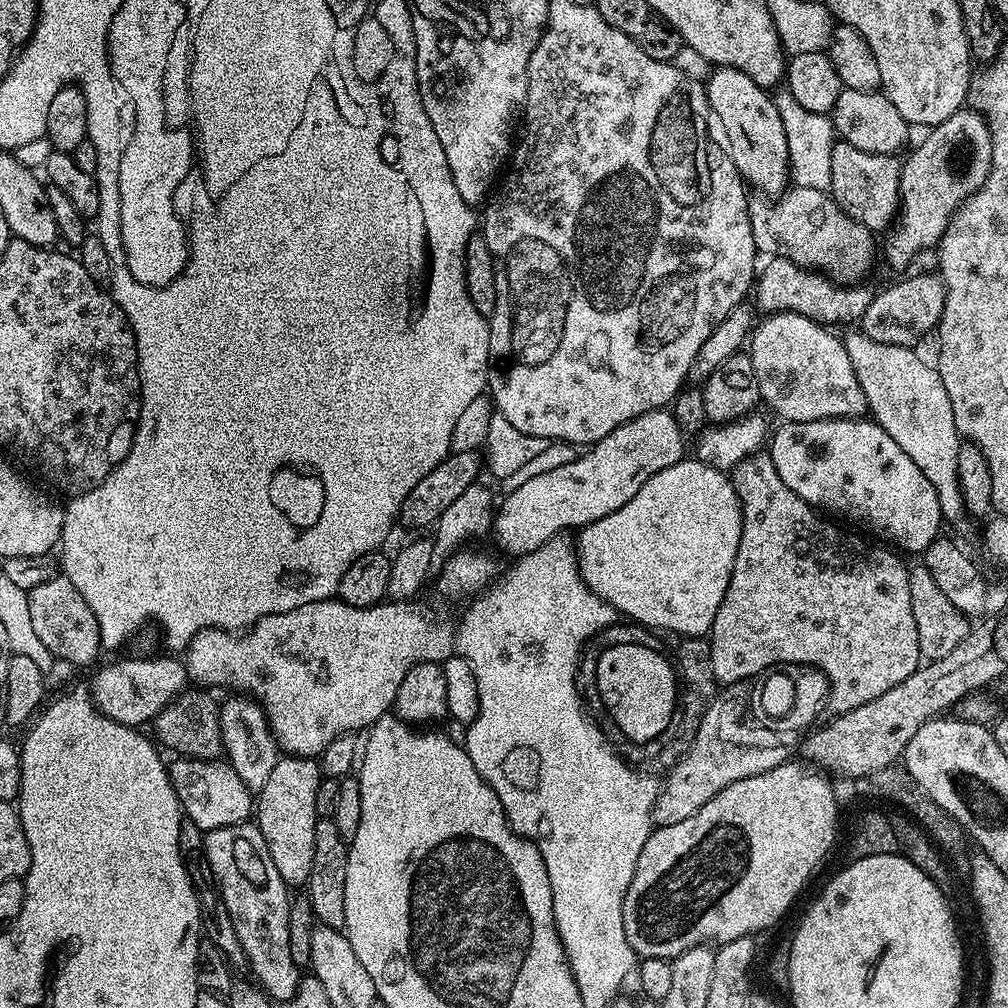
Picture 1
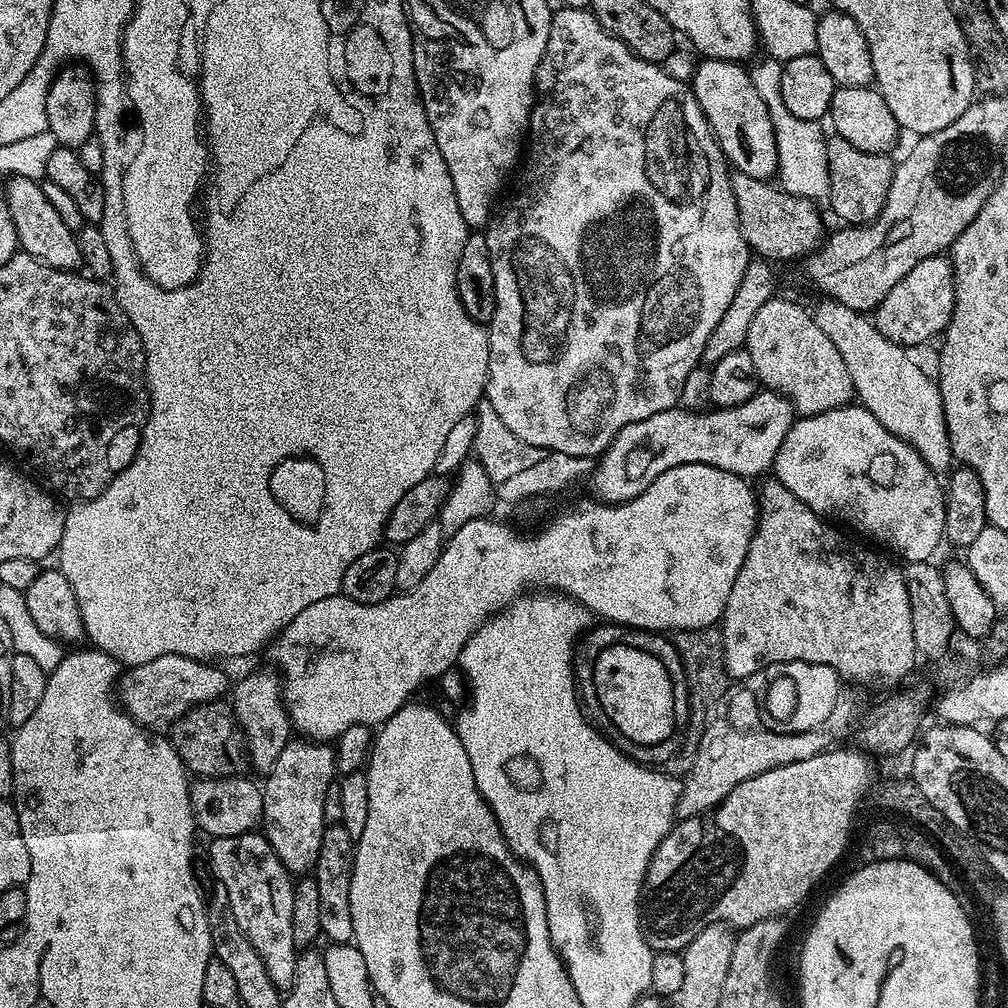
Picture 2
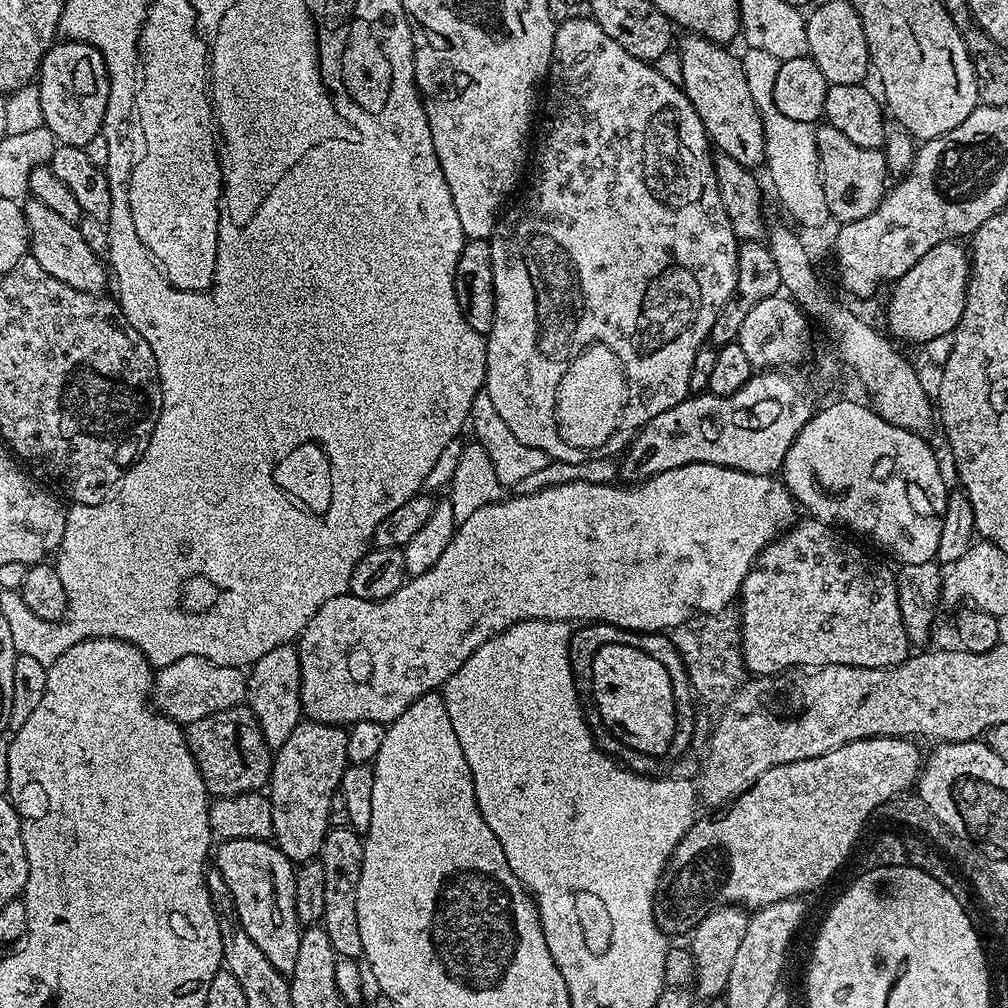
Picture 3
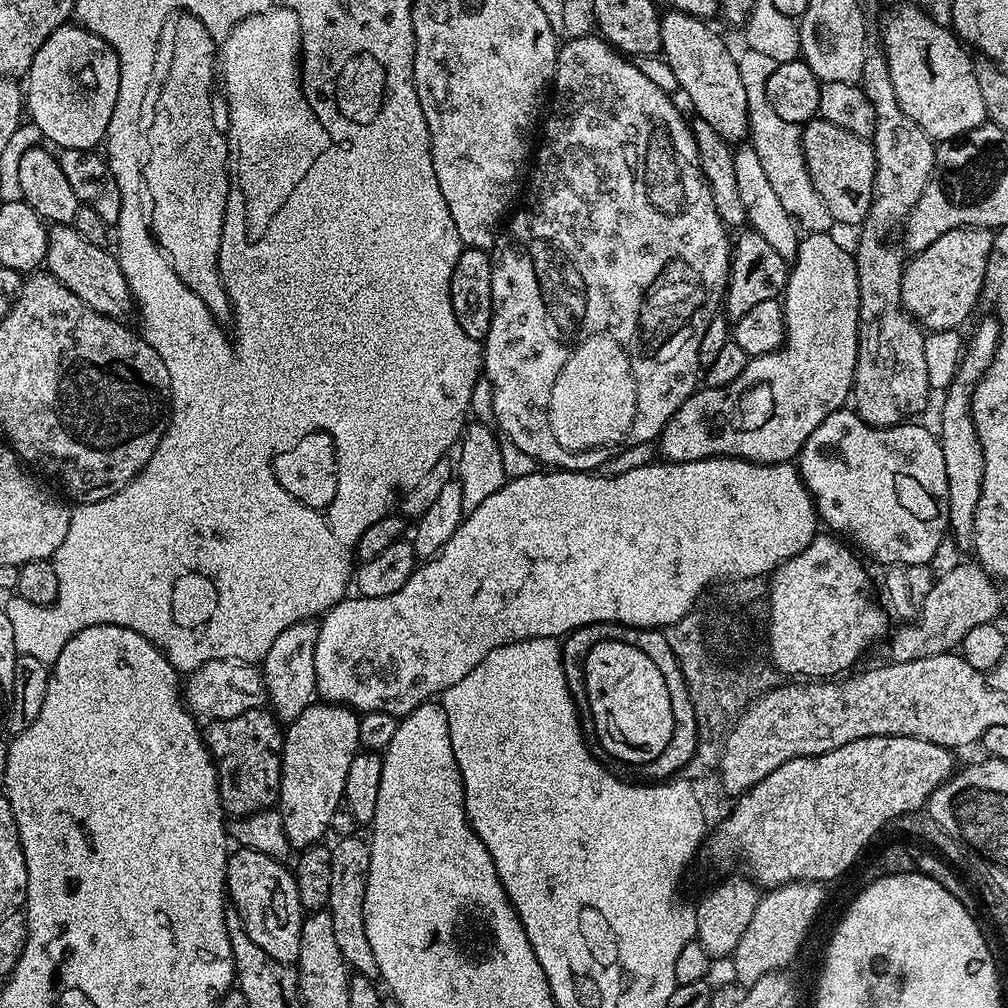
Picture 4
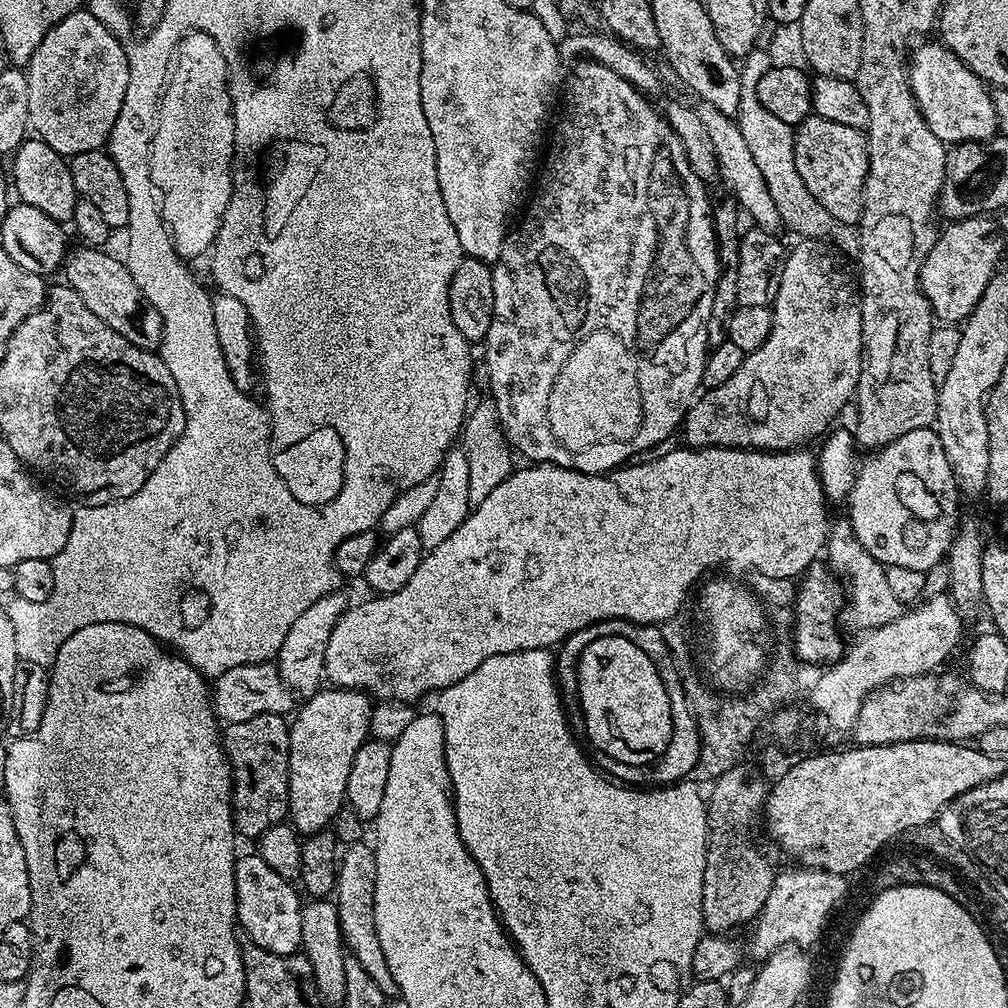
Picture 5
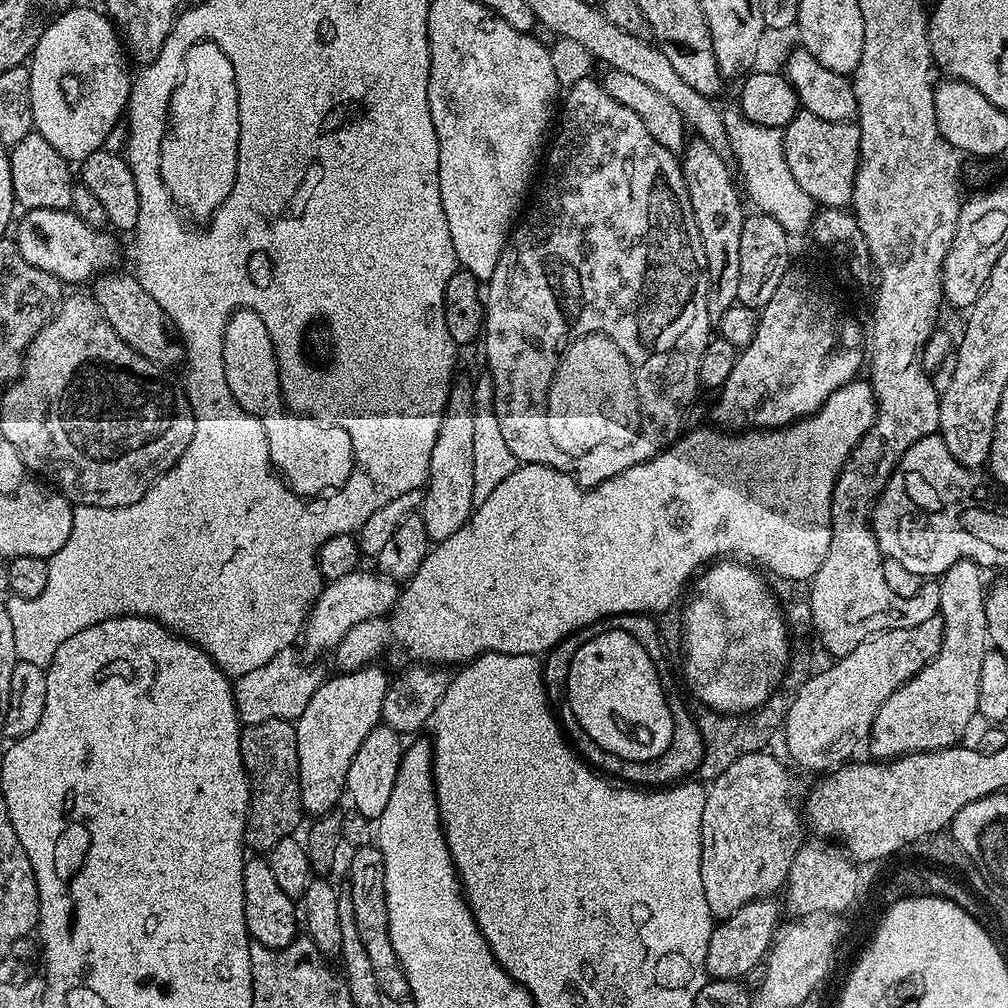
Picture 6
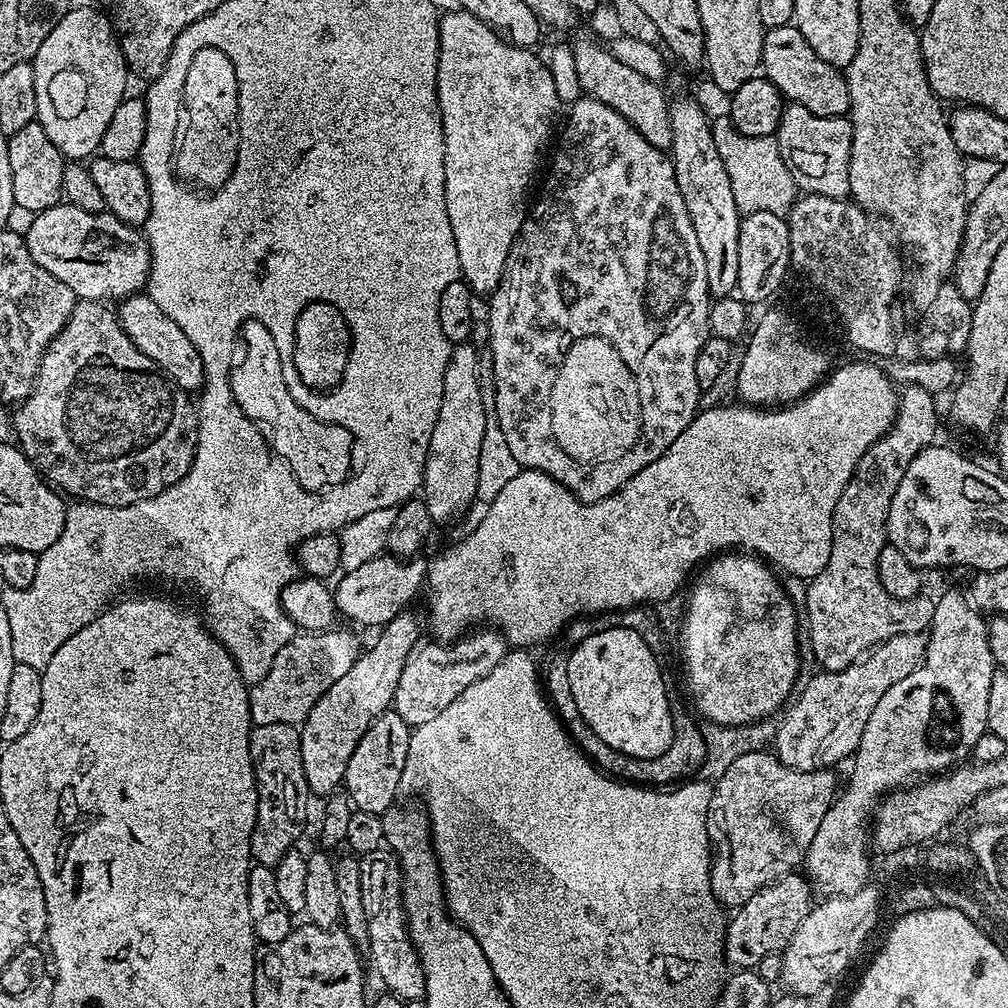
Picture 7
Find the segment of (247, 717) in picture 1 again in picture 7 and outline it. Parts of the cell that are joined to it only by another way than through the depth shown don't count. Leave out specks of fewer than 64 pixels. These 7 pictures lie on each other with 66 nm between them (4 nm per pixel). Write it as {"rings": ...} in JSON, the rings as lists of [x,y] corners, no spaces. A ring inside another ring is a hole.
{"rings":[[[381,554],[375,556],[370,562],[362,562],[358,570],[344,572],[343,575],[335,581],[334,584],[334,608],[337,613],[340,612],[348,620],[357,620],[360,624],[365,624],[373,630],[379,629],[385,624],[389,624],[399,612],[405,611],[408,604],[416,595],[421,595],[422,585],[426,580],[426,564],[420,561],[420,558],[401,558],[391,554]]]}

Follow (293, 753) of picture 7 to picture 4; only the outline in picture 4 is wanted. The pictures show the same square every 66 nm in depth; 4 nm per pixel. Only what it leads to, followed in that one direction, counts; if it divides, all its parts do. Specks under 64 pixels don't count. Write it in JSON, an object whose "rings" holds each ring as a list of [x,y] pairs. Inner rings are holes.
{"rings":[[[258,707],[238,714],[238,718],[211,721],[203,737],[208,755],[216,763],[220,803],[229,817],[252,816],[255,812],[271,809],[279,801],[284,732],[271,711]]]}

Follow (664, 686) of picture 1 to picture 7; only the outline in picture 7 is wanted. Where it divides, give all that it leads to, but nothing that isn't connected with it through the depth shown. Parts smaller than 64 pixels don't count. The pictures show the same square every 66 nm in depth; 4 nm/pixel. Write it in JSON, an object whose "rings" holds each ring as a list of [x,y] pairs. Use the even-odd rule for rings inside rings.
{"rings":[[[604,628],[595,630],[588,637],[581,640],[572,649],[573,652],[568,656],[568,664],[566,663],[566,671],[568,673],[568,690],[567,695],[570,697],[572,707],[577,717],[588,723],[588,728],[594,735],[600,739],[599,743],[605,748],[612,749],[613,753],[621,756],[633,756],[634,758],[642,758],[643,760],[659,761],[669,751],[672,742],[672,718],[670,695],[666,692],[666,687],[662,684],[662,670],[660,663],[656,661],[655,655],[651,652],[651,646],[648,645],[645,637],[638,634],[632,628]]]}

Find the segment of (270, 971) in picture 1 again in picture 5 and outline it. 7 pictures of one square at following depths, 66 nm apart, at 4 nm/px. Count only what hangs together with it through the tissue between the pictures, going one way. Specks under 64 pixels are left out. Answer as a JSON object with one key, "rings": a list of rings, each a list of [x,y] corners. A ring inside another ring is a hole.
{"rings":[[[259,854],[241,855],[236,861],[236,919],[243,935],[262,950],[290,956],[301,951],[302,907],[301,893],[291,880],[282,878],[274,866],[266,866]],[[296,890],[298,893],[296,893]],[[300,895],[300,896],[299,896]]]}

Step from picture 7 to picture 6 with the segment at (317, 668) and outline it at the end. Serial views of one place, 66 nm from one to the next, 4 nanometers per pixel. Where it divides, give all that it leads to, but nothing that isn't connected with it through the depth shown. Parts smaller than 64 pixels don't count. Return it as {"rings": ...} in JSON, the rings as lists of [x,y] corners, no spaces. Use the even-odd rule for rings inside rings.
{"rings":[[[295,651],[279,652],[266,662],[266,666],[258,666],[256,670],[250,670],[246,674],[235,677],[232,686],[232,695],[236,697],[236,713],[240,716],[241,725],[257,724],[267,720],[291,720],[295,721],[306,710],[306,704],[313,698],[314,692],[318,690],[321,683],[326,679],[325,673],[320,673],[315,668],[315,663],[305,662],[299,655],[295,656]]]}

